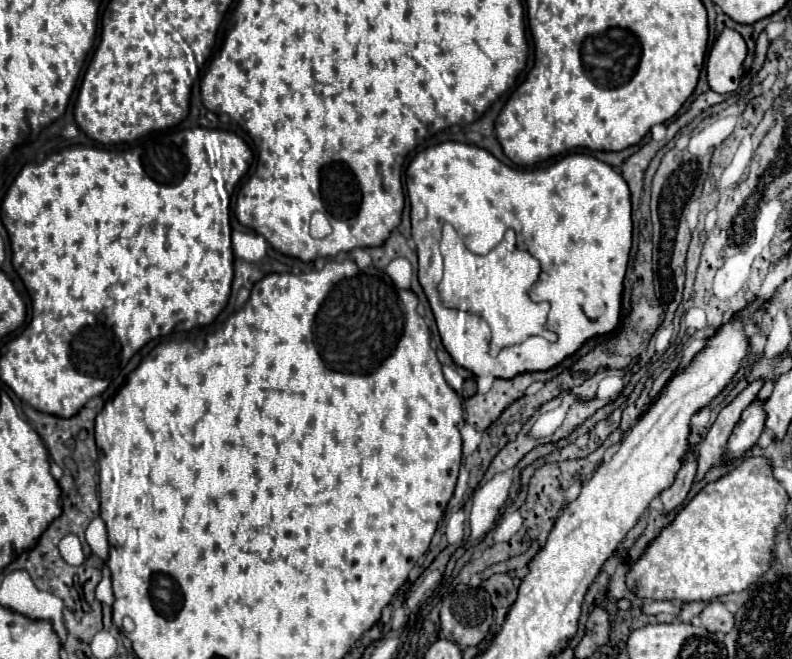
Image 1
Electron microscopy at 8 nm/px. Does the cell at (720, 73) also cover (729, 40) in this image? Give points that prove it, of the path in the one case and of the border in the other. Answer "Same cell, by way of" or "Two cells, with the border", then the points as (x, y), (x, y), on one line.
Same cell, by way of (720, 57)

